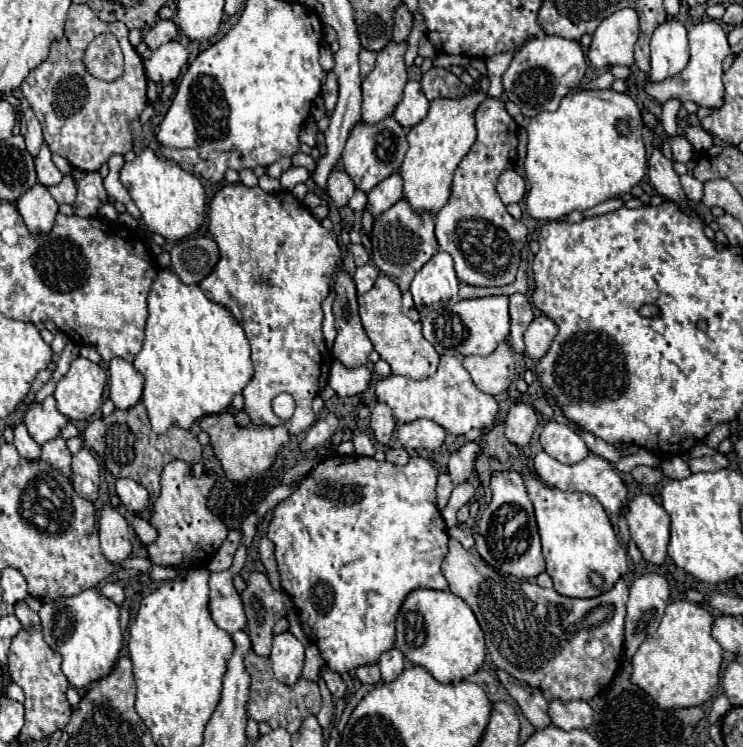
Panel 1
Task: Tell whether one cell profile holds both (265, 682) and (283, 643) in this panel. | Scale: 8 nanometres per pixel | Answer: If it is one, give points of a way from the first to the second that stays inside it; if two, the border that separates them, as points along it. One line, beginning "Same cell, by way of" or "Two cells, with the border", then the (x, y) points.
Two cells, with the border (270, 657), (274, 676), (280, 684), (293, 686), (301, 677)

